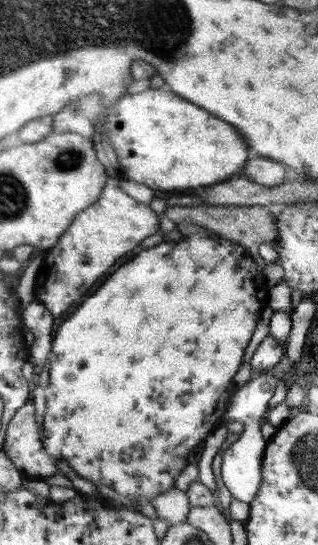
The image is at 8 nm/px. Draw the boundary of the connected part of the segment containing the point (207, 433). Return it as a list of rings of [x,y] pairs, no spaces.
[[[208,230],[205,234],[193,234],[181,242],[161,242],[149,250],[143,250],[123,264],[117,272],[89,295],[87,300],[59,326],[53,338],[53,354],[48,360],[49,388],[45,390],[47,408],[40,427],[40,439],[47,452],[59,463],[70,465],[75,472],[95,484],[108,486],[115,492],[131,498],[152,499],[174,487],[175,478],[189,464],[187,458],[193,448],[217,437],[222,432],[223,418],[229,399],[237,389],[233,378],[242,364],[245,349],[253,336],[261,309],[268,300],[267,279],[263,269],[253,261],[243,245],[229,241]]]

